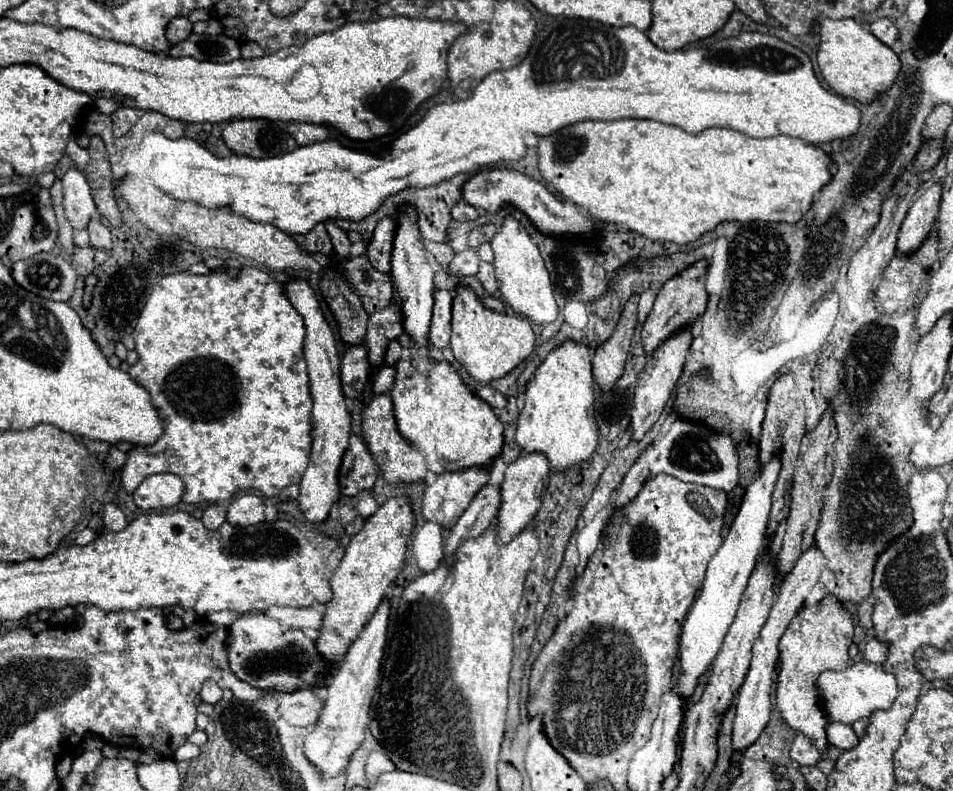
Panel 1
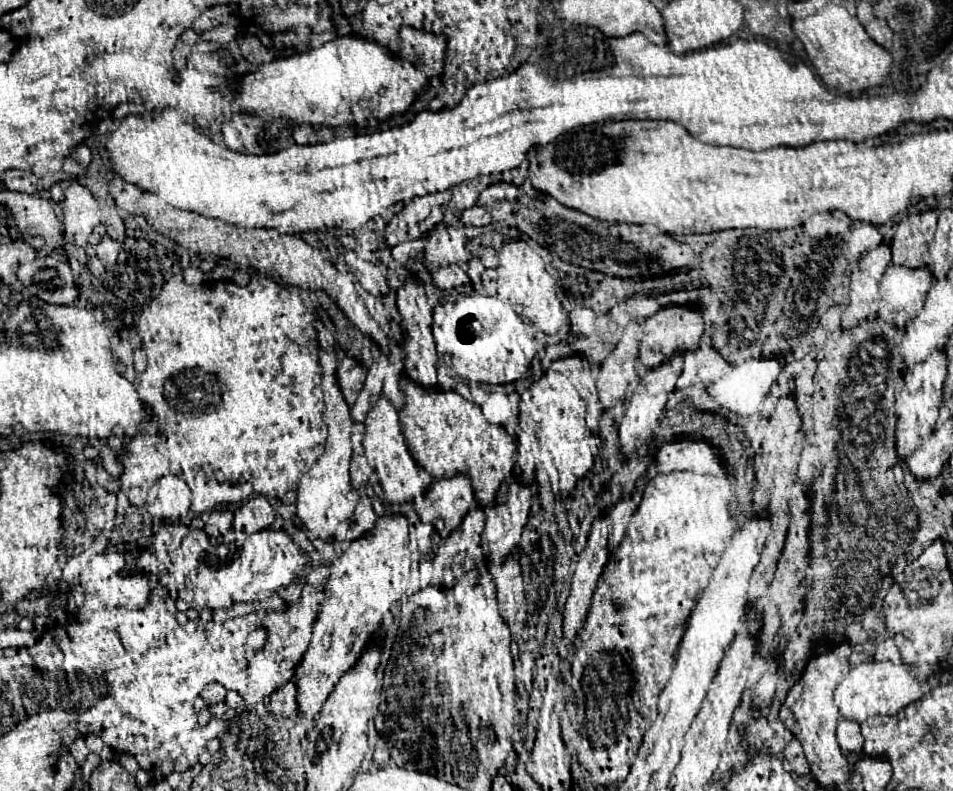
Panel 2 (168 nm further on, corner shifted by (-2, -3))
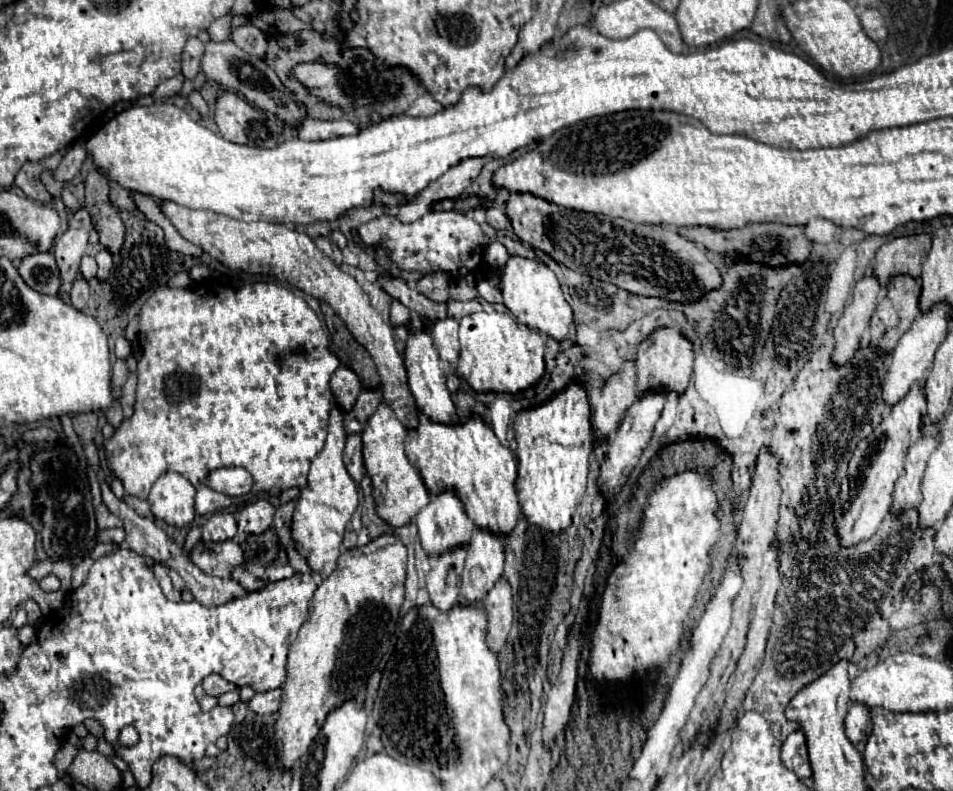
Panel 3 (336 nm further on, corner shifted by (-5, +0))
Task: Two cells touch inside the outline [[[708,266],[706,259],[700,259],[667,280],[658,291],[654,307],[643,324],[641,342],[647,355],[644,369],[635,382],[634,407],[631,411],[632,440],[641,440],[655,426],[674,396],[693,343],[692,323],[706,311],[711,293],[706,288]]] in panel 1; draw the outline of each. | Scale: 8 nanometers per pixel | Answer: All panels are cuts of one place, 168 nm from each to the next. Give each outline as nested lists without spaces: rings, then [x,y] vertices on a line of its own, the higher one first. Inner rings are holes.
[[[700,259],[687,266],[685,270],[677,272],[658,291],[654,307],[648,314],[641,331],[641,342],[646,353],[652,353],[673,332],[692,324],[706,311],[706,304],[711,293],[706,288],[708,266],[709,262],[706,259]]]
[[[692,324],[685,325],[663,340],[652,353],[647,353],[644,369],[635,382],[634,407],[631,411],[632,440],[641,440],[655,426],[674,396],[678,379],[683,374],[688,350],[693,343],[692,335]]]

